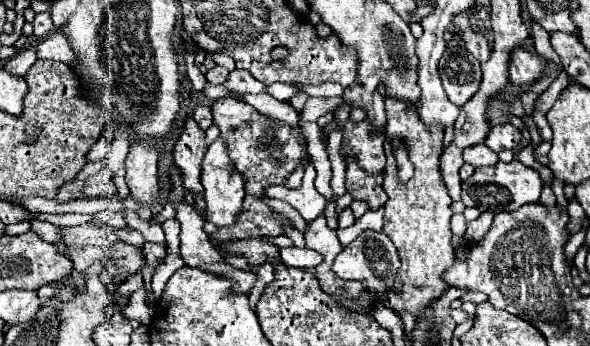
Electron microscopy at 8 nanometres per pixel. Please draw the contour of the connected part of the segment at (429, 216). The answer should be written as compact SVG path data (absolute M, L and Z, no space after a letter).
M385 97L385 111L387 111L387 127L385 135L401 137L409 147L411 163L415 165L415 175L407 183L401 183L397 179L397 165L393 157L393 149L389 143L385 143L387 153L387 165L385 165L385 181L383 189L387 193L385 207L385 225L383 233L395 243L401 267L397 273L397 279L393 287L387 291L387 301L395 313L411 313L415 319L421 319L425 315L425 307L435 303L447 289L449 283L445 283L443 273L455 263L455 253L451 247L451 197L447 195L445 183L441 179L439 161L441 161L441 141L443 141L443 129L433 127L427 129L423 121L419 119L417 111L407 111L405 103L393 97Z

